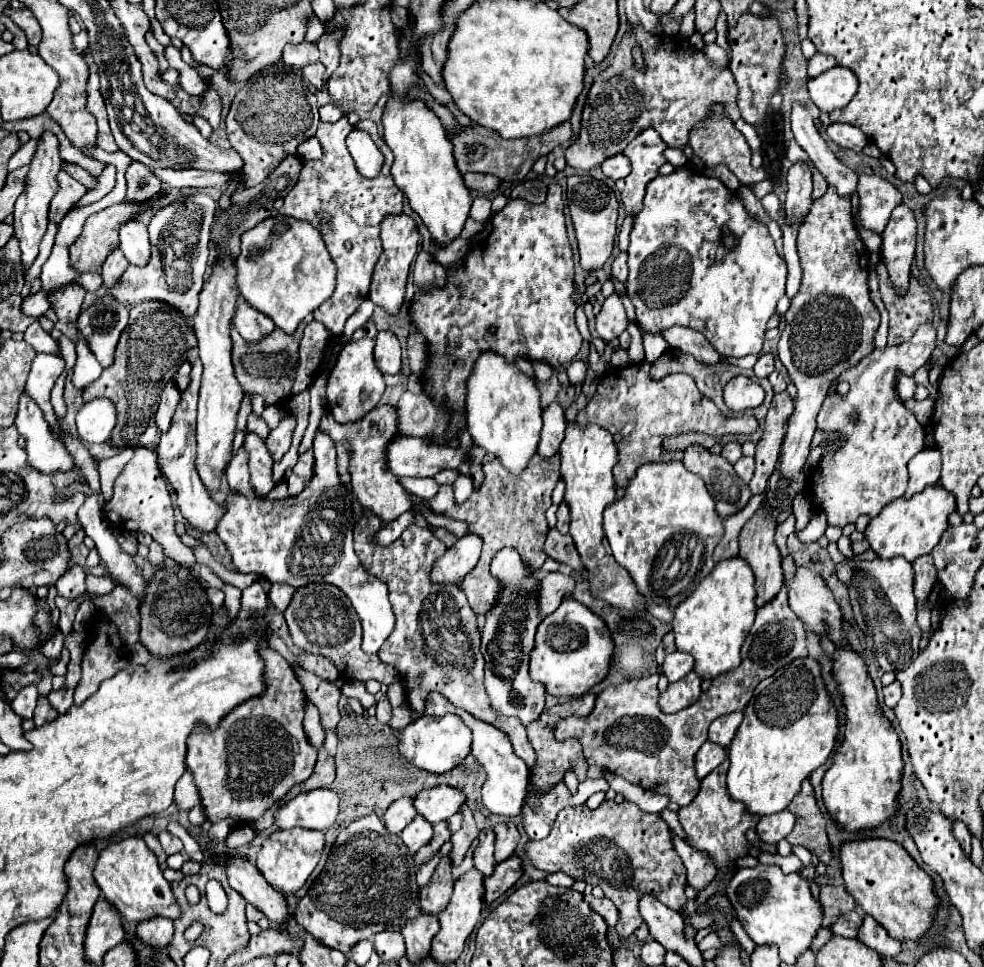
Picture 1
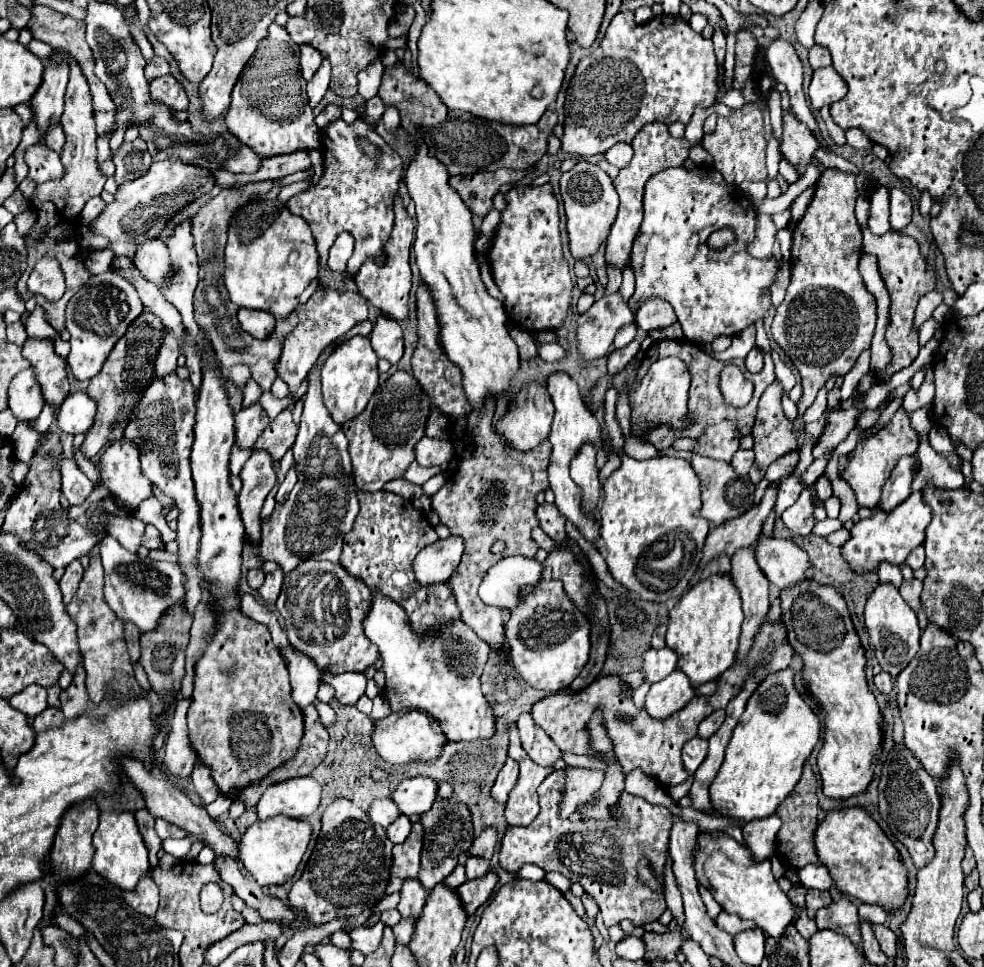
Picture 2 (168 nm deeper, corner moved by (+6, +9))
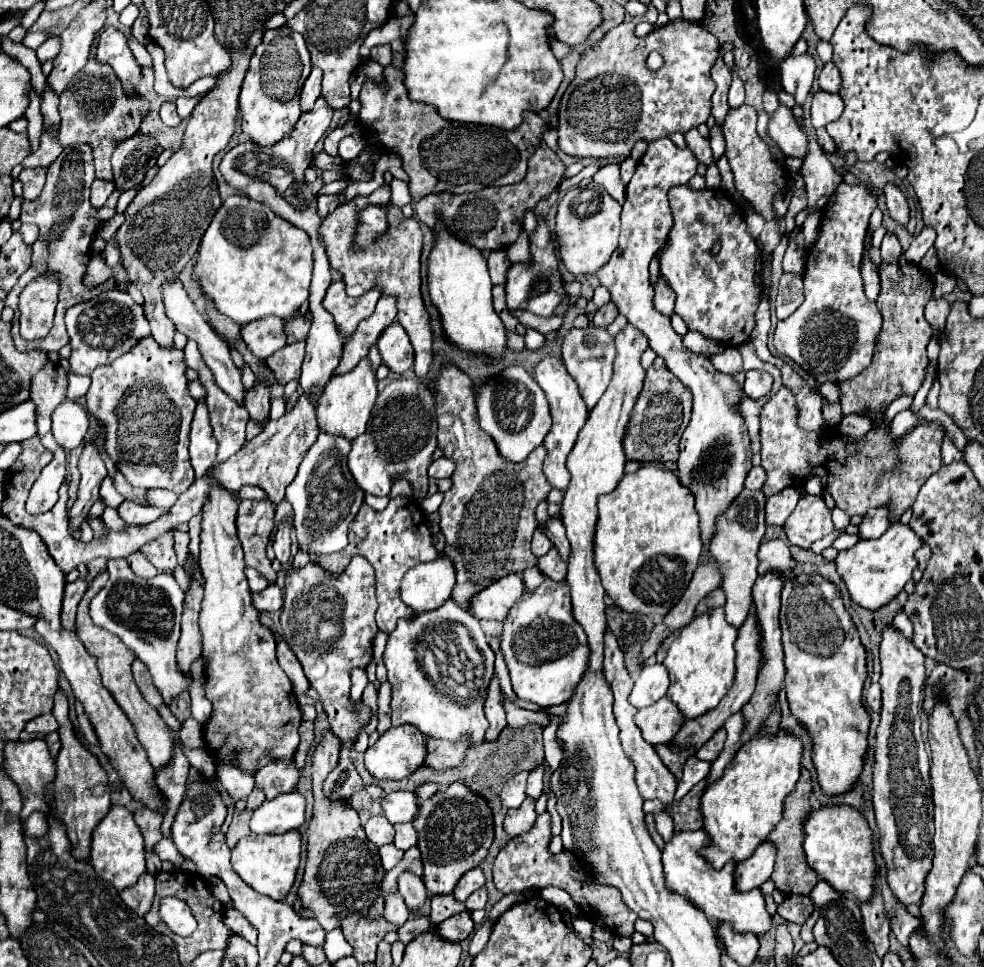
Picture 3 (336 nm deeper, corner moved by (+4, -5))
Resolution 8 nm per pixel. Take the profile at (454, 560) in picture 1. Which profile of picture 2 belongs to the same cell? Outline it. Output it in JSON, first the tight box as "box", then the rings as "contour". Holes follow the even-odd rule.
{"box":[412,536,464,586],"contour":[[[456,536],[436,540],[434,544],[424,546],[412,562],[416,582],[422,586],[448,582],[452,572],[458,568],[462,552],[464,552],[464,540]]]}

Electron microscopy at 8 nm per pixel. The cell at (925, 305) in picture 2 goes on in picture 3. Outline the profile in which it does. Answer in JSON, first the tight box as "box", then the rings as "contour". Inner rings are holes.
{"box":[934,272,956,298],"contour":[[[944,272],[934,274],[934,298],[946,296],[948,292],[954,290],[954,286],[956,286],[956,278],[954,276],[944,274]]]}

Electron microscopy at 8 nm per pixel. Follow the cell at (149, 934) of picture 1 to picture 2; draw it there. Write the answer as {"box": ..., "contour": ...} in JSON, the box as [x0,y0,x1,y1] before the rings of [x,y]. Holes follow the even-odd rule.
{"box":[124,872,158,916],"contour":[[[150,872],[144,874],[134,890],[124,892],[124,900],[136,912],[140,912],[144,916],[154,916],[156,906],[158,906],[158,886],[156,886],[152,874]]]}

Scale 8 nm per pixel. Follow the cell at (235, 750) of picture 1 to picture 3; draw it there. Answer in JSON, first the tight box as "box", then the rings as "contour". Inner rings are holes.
{"box":[200,482,300,774],"contour":[[[212,482],[206,504],[202,506],[200,532],[200,572],[204,578],[204,600],[200,610],[202,658],[206,660],[206,698],[212,702],[212,714],[202,726],[202,740],[216,764],[232,764],[242,772],[256,774],[274,760],[292,760],[300,744],[300,704],[292,692],[288,676],[276,662],[276,642],[270,628],[262,626],[252,606],[248,580],[244,576],[244,552],[236,530],[238,500],[220,484]]]}

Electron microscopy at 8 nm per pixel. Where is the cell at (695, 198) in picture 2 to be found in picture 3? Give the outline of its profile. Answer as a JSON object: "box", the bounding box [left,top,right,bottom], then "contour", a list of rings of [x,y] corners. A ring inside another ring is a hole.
{"box":[660,186,760,346],"contour":[[[674,186],[668,192],[668,204],[672,208],[672,228],[666,236],[664,248],[660,248],[660,276],[670,284],[676,294],[676,314],[686,322],[688,330],[698,330],[706,338],[740,346],[748,342],[754,330],[754,314],[760,304],[760,248],[758,242],[748,234],[748,226],[742,208],[734,204],[732,196],[724,190],[694,190],[686,186]],[[720,244],[720,252],[712,254],[712,246]]]}

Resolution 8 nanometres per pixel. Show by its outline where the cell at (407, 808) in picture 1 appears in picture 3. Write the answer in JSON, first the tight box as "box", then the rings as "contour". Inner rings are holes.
{"box":[364,816,394,846],"contour":[[[372,816],[366,822],[364,830],[366,830],[368,840],[374,842],[376,846],[384,846],[394,840],[394,826],[384,816]]]}

